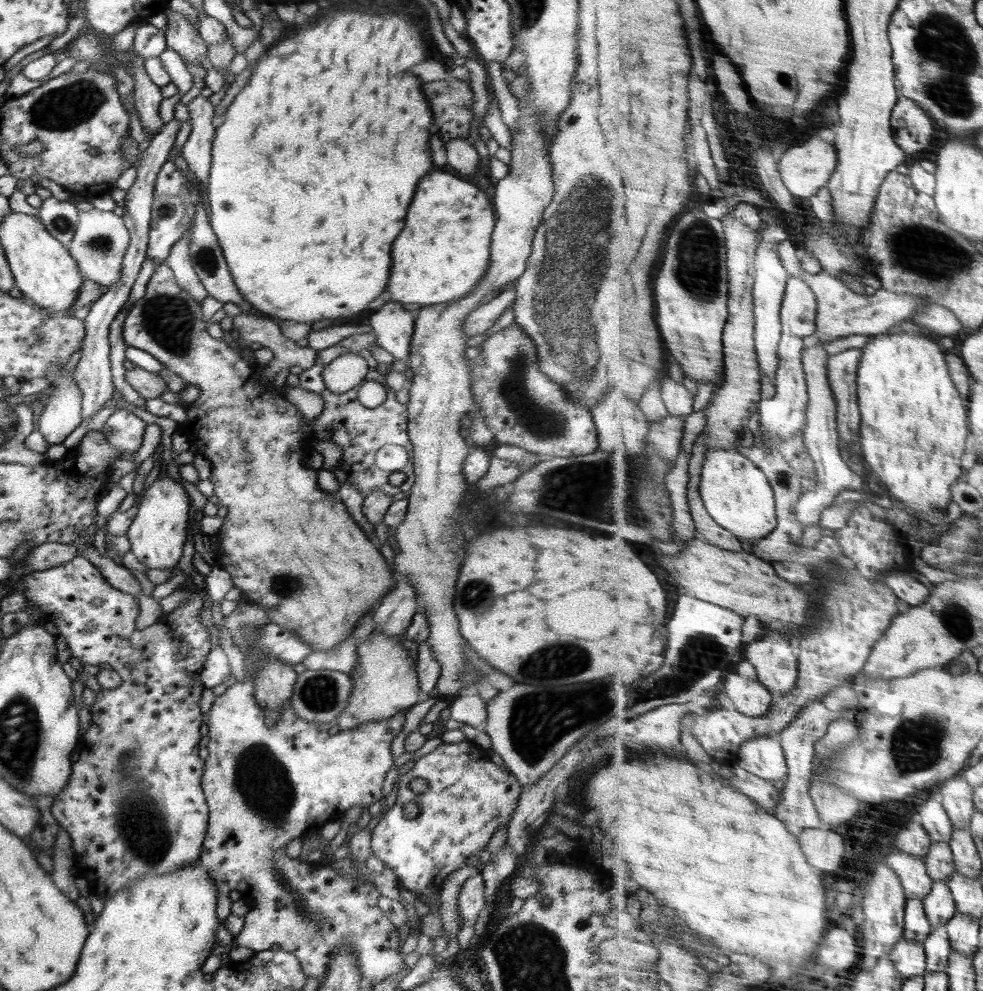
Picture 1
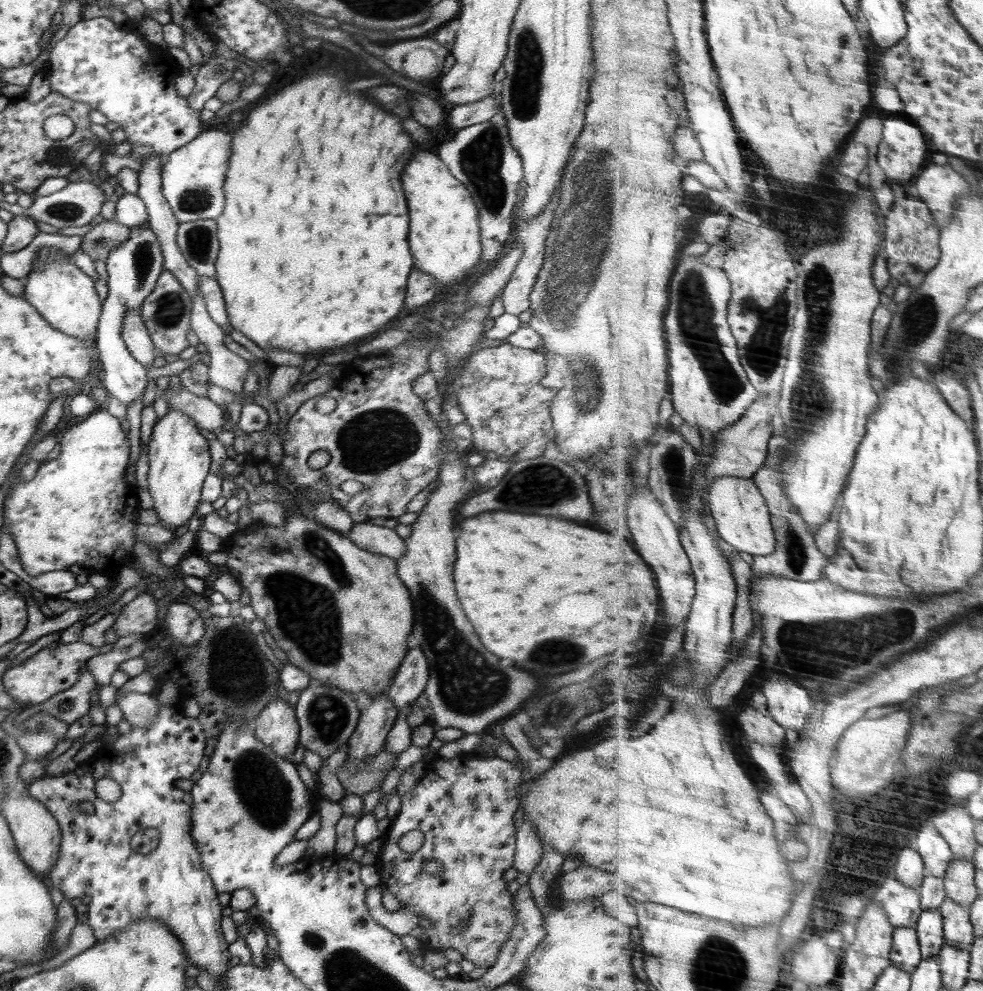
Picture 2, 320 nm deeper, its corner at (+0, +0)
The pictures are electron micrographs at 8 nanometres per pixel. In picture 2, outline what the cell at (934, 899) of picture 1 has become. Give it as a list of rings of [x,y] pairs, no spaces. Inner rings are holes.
[[[940,908],[925,909],[917,924],[924,960],[939,956],[947,945],[945,916]]]

